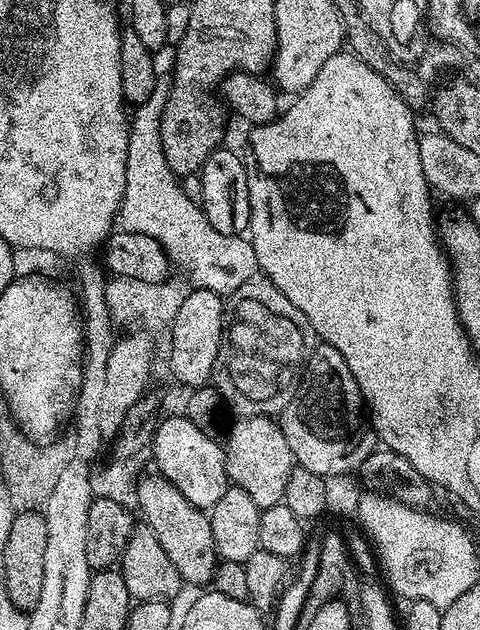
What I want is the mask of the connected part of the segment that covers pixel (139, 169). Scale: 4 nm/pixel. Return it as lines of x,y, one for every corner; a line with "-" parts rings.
166,46
154,51
152,63
157,73
155,92
151,92
143,104
135,107
129,118
127,180
121,197
119,226
127,232
139,232
159,240
170,263
174,267
182,266
189,270
189,278
196,289
231,296
240,286
247,284
247,280
258,277
259,267
253,243
240,234
223,236
223,232
215,232
205,211
194,199
188,198
178,175
171,172
167,156
163,156
159,128
173,83
176,59
177,51
174,47

